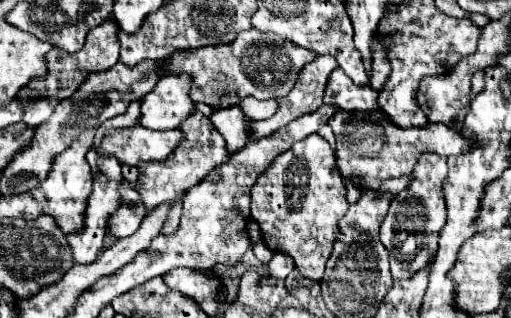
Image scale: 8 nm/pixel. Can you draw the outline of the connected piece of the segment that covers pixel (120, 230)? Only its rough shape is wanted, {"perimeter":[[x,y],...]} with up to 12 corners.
{"perimeter":[[128,180],[120,186],[120,206],[108,218],[116,238],[132,236],[144,218],[140,194]]}

